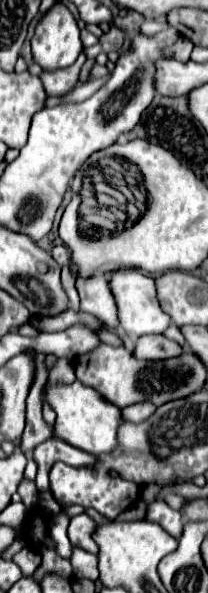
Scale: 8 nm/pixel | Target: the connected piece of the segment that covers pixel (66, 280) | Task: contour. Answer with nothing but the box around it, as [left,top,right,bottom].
[61,266,80,312]

